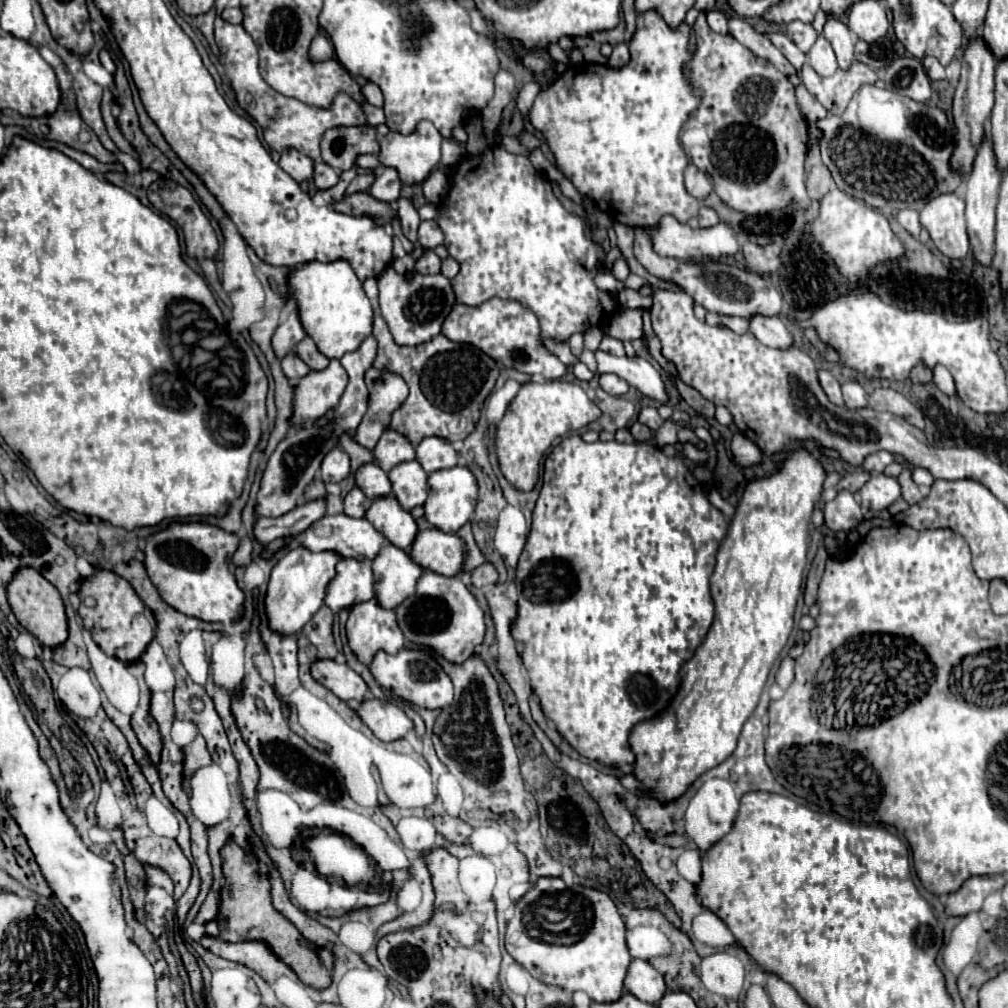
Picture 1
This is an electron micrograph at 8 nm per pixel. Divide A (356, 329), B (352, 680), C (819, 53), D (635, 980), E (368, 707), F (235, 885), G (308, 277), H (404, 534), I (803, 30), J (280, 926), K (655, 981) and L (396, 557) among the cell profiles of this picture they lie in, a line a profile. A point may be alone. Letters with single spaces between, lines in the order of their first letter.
A G
B
C
D K
E
F J
H
I
L

